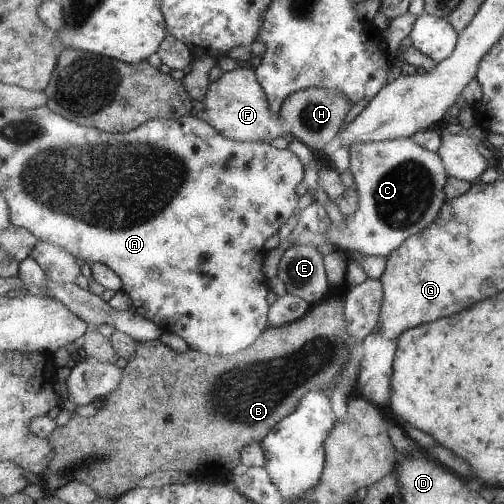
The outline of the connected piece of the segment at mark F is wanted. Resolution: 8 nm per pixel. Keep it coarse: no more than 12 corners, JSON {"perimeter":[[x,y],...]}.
{"perimeter":[[253,69],[211,83],[203,117],[225,138],[273,142],[290,131]]}

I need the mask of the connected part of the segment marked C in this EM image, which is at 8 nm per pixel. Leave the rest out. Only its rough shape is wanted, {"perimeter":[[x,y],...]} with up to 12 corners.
{"perimeter":[[415,140],[353,142],[359,210],[334,249],[389,256],[433,224],[450,174]]}

